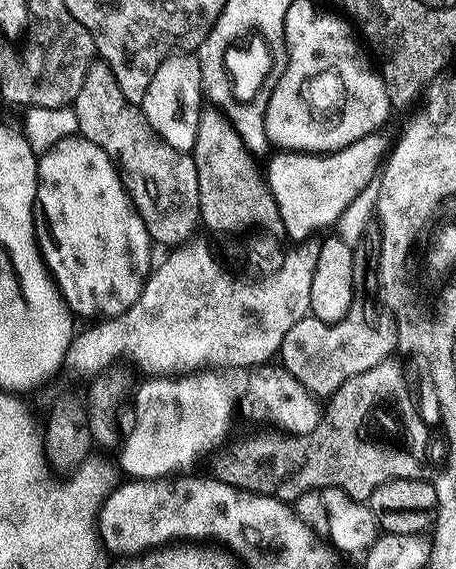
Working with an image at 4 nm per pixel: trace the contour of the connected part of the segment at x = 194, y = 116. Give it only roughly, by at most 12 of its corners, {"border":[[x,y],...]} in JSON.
{"border":[[174,52],[155,68],[145,118],[192,151],[203,109],[201,62]]}

